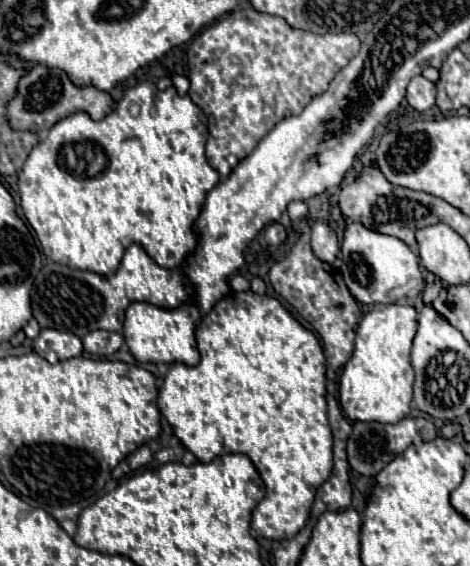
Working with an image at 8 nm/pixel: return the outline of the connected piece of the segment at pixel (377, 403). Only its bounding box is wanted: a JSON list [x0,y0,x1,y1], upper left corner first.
[340,305,418,423]

